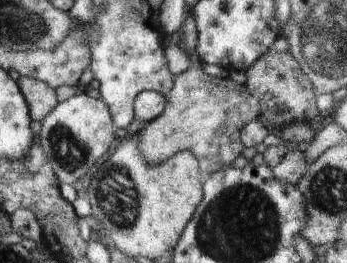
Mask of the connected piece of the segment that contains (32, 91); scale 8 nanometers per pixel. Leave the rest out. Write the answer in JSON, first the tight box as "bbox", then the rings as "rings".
{"bbox":[17,76,58,122],"rings":[[[20,76],[17,80],[25,100],[29,101],[30,113],[34,121],[41,122],[58,103],[54,89],[38,78]]]}

